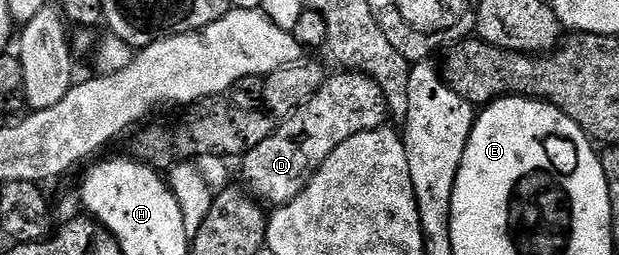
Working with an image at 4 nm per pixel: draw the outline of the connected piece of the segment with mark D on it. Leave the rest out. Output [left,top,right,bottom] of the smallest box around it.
[243,70,390,206]

